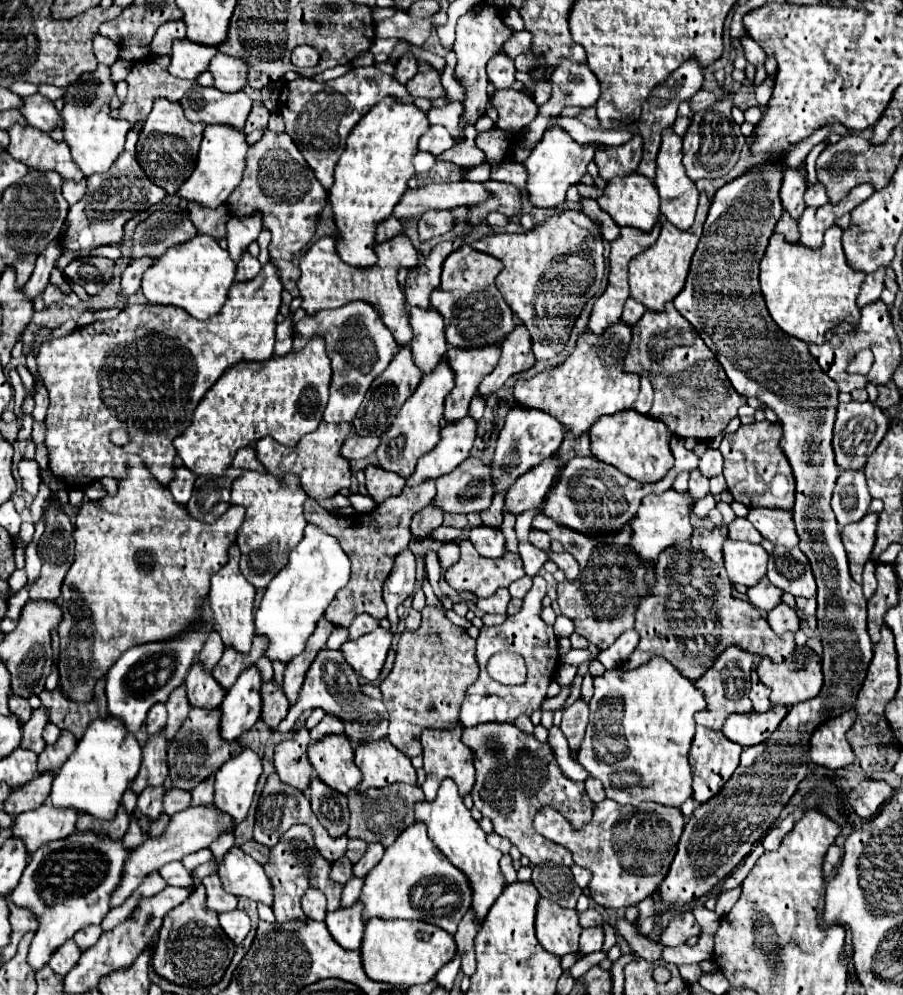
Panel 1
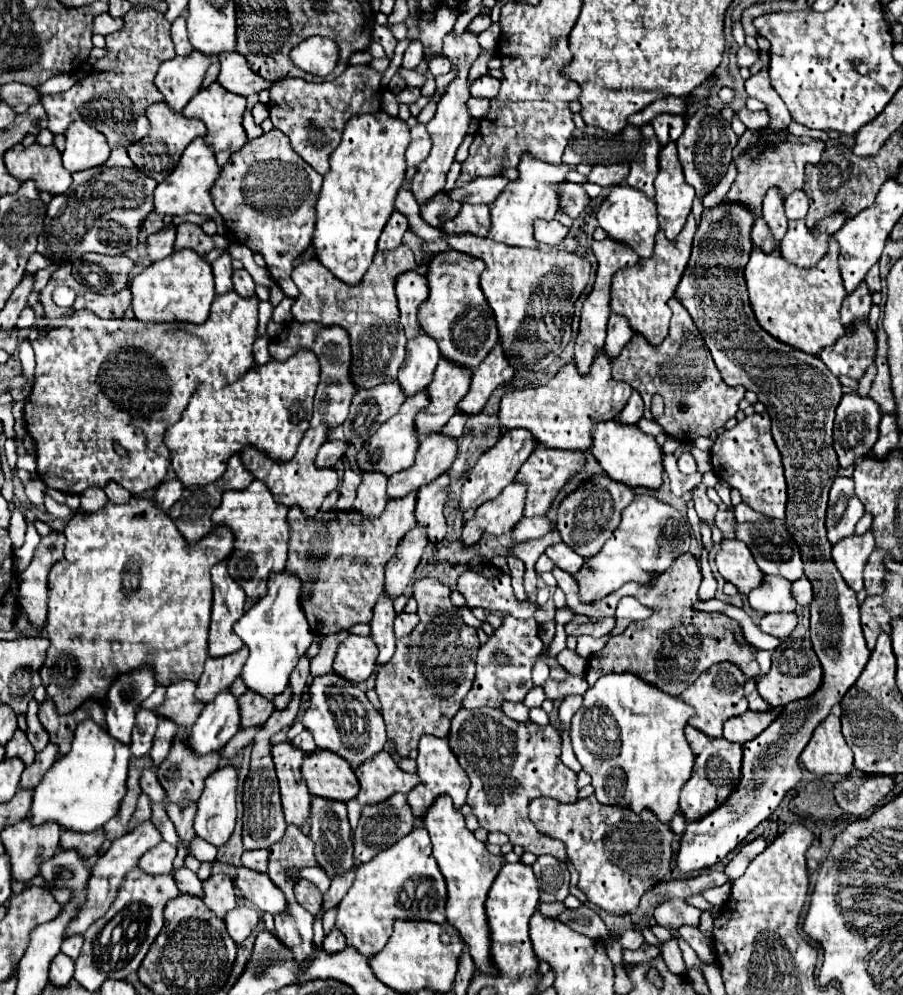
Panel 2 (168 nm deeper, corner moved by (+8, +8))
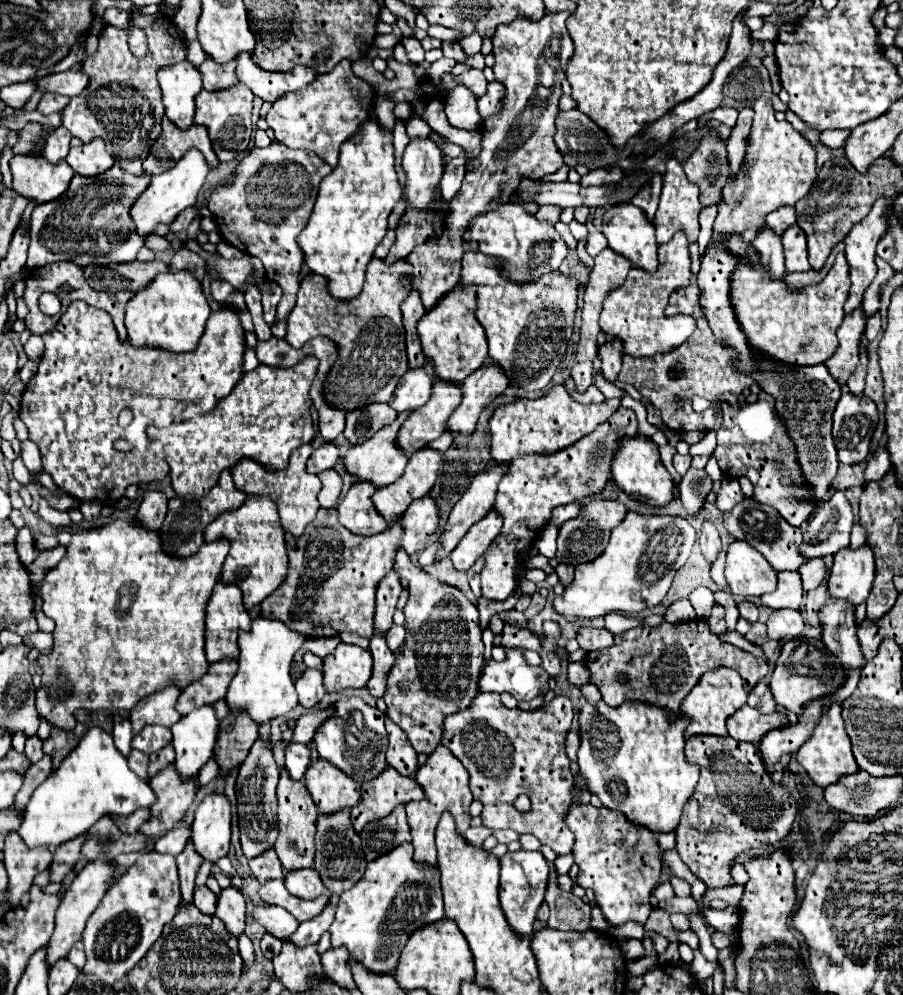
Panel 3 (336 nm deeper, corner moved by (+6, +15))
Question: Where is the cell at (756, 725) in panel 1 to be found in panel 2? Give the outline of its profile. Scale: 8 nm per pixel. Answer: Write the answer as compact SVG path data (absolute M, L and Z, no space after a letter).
M773 707L769 711L747 709L743 715L731 717L723 723L723 737L727 741L747 743L747 741L755 739L779 715L779 711L781 711L781 707Z

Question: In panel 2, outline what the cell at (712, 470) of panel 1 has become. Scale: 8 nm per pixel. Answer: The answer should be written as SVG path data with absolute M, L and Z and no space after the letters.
M685 451L685 453L679 457L679 471L681 471L681 473L695 473L695 471L697 471L697 463L695 463L695 459L691 457L689 451Z

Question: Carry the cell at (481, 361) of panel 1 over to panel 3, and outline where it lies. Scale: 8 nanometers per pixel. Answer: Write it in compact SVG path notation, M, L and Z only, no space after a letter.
M433 384L431 398L421 410L413 412L397 432L395 444L411 456L413 452L425 448L431 440L445 432L449 414L461 402L461 388L451 388L451 384Z

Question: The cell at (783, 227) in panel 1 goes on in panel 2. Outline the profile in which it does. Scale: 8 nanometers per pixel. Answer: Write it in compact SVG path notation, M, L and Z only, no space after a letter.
M757 219L757 223L755 223L755 227L753 227L753 241L755 241L755 247L759 247L759 249L763 249L765 253L775 253L775 239L773 239L773 235L771 235L771 231L767 229L769 225L765 223L765 219Z

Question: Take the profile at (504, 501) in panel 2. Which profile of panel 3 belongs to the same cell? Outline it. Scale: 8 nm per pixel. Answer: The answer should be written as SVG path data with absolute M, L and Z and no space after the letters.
M493 510L489 512L489 516L485 516L485 520L479 520L471 528L471 532L465 534L465 540L461 540L461 544L451 552L451 562L455 570L467 572L501 532L501 524L501 518Z

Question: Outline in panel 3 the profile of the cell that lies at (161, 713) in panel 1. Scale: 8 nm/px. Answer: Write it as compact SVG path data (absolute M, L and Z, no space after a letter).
M145 726L135 738L133 738L133 748L141 750L145 754L153 754L163 750L171 742L171 730L161 728L161 726Z

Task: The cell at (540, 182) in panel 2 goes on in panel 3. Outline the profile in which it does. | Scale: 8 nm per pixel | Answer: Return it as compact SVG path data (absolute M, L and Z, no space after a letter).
M509 202L497 206L497 210L487 212L485 216L477 216L477 220L473 220L473 228L465 234L465 240L475 240L479 244L479 252L499 262L503 278L517 284L537 282L541 276L559 270L569 252L563 238L551 224L537 222L535 216L529 216L529 212Z

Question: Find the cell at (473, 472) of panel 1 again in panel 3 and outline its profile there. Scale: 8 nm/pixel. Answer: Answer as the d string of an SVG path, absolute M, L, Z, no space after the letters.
M425 496L425 500L417 500L409 506L409 512L405 512L401 526L403 526L403 540L401 546L409 556L425 550L427 542L433 538L435 528L439 524L437 516L437 504Z

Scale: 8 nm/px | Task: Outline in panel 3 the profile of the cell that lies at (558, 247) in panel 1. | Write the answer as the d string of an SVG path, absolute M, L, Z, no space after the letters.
M467 252L459 284L477 286L475 316L487 334L489 362L505 372L509 386L519 386L527 392L545 390L573 334L577 280L553 272L553 276L545 276L541 284L525 284L525 288L517 288L515 284L505 284L505 280L501 280L501 268L497 268L489 256Z

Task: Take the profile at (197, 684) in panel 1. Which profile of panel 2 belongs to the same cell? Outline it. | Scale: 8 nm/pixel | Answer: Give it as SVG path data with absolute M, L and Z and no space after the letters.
M185 679L185 681L171 683L167 687L167 695L165 695L163 705L157 707L155 713L173 719L177 725L191 727L205 707L205 703L195 699L195 689L197 689L195 681Z

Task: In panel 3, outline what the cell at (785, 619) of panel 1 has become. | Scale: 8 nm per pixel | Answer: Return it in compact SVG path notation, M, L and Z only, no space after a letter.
M781 610L771 612L767 620L767 636L771 640L787 640L797 638L803 632L803 618L799 612Z

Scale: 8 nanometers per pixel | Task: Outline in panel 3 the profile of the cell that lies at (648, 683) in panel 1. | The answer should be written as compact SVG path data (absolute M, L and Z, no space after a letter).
M603 700L597 708L585 704L579 714L579 732L581 732L581 748L579 748L579 772L587 782L591 794L599 796L605 808L623 812L627 820L635 826L649 828L655 834L673 832L679 824L685 802L691 798L695 784L699 780L699 768L689 764L683 756L685 746L685 718L669 718L669 714L661 708L653 708L641 702L629 702L621 708L609 708Z

